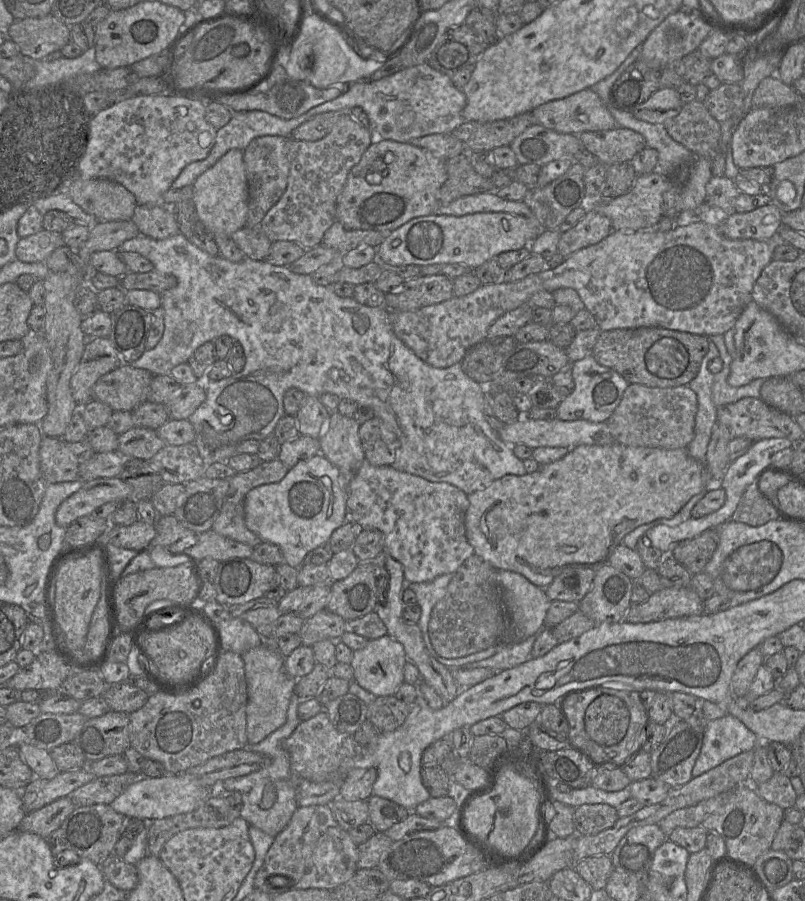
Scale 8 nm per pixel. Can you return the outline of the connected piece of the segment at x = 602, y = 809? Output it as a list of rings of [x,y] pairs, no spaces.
[[[582,804],[574,809],[576,835],[597,834],[611,827],[618,818],[616,808],[609,804]]]

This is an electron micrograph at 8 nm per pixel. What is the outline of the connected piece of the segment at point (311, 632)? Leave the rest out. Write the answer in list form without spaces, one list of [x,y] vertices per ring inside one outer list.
[[[327,609],[306,619],[299,631],[302,645],[310,646],[320,640],[340,640],[346,621]]]

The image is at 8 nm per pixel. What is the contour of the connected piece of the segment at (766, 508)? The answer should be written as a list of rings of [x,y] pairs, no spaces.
[[[755,479],[746,488],[731,519],[759,527],[779,518],[773,506],[761,494]]]

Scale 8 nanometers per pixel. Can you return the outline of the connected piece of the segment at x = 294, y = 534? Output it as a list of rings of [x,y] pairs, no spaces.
[[[317,454],[298,462],[281,481],[251,489],[244,499],[244,520],[262,542],[280,548],[285,563],[299,568],[309,552],[327,543],[334,530],[348,520],[347,485],[338,468]]]

